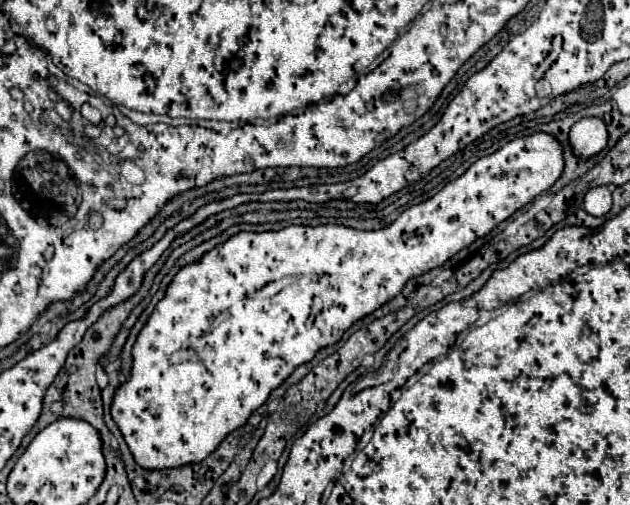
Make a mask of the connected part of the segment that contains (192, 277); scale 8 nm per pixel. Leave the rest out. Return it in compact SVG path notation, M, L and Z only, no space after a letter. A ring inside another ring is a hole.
M534 133L522 139L514 139L510 143L506 143L502 149L498 149L492 155L486 155L482 159L478 159L464 175L460 175L456 181L450 181L442 191L438 191L432 199L422 203L412 205L388 227L382 227L378 231L360 231L360 229L350 229L344 225L318 225L318 227L308 227L308 225L288 225L280 231L262 231L262 233L254 233L254 231L240 231L236 235L232 235L226 243L216 245L214 249L210 249L208 253L204 253L198 261L184 265L176 277L172 279L172 283L166 289L164 299L158 301L158 305L154 307L152 315L148 317L148 321L144 323L142 331L136 337L136 343L132 347L132 369L130 369L130 377L122 381L122 385L118 387L118 393L114 393L114 401L110 407L110 415L114 419L114 423L118 425L118 429L122 431L122 437L126 441L126 445L130 447L130 453L134 457L134 461L138 461L138 465L142 465L142 469L174 469L174 467L182 467L182 465L190 465L190 463L200 463L204 461L220 443L222 439L242 427L248 417L266 403L266 399L270 397L270 393L280 387L292 373L296 367L308 363L314 359L314 355L340 341L342 333L346 329L350 329L356 321L360 321L362 317L370 315L372 311L376 311L378 307L382 307L384 303L388 303L390 299L394 299L406 285L408 279L418 277L422 273L428 273L430 269L436 269L440 265L444 265L450 257L454 257L458 251L462 251L464 247L468 247L470 243L474 243L480 237L486 237L494 227L498 227L502 221L506 221L514 211L522 209L526 203L530 203L534 197L538 197L540 193L548 191L558 177L562 175L562 145L558 145L558 141L554 141L554 137L550 137L548 133ZM206 331L210 331L210 335L206 335L206 347L204 353L200 351L198 361L188 361L188 363L178 363L178 365L168 365L170 355L174 351L180 349L194 349L194 335L204 335Z

